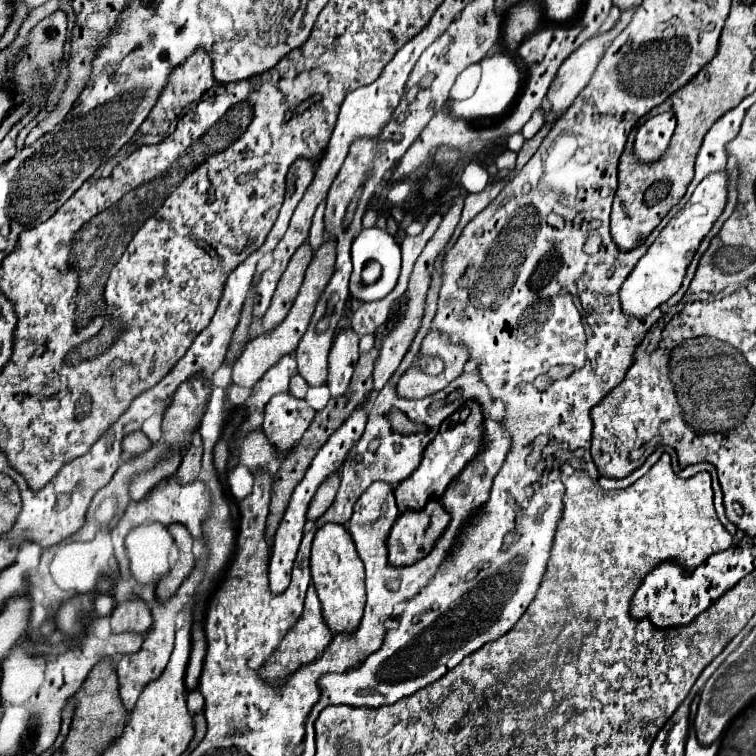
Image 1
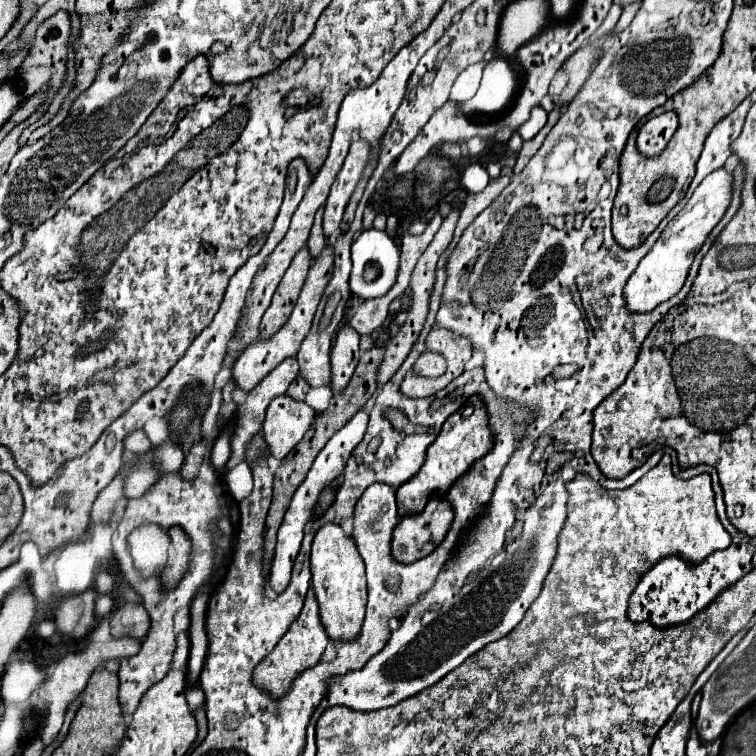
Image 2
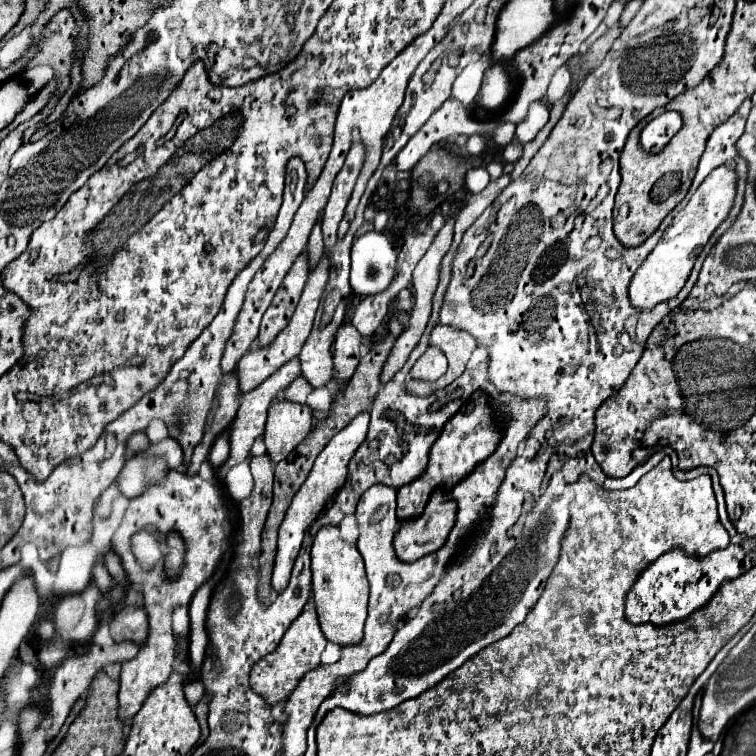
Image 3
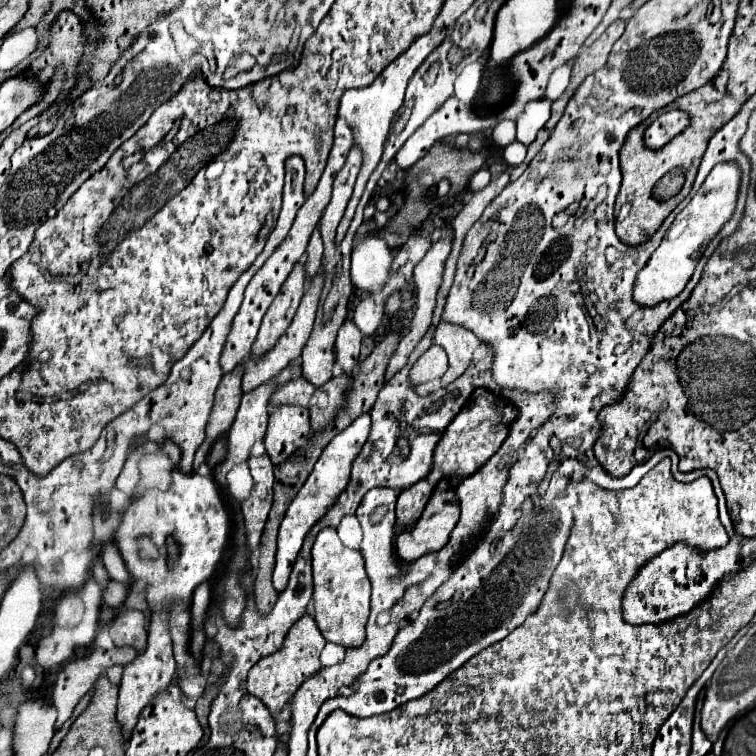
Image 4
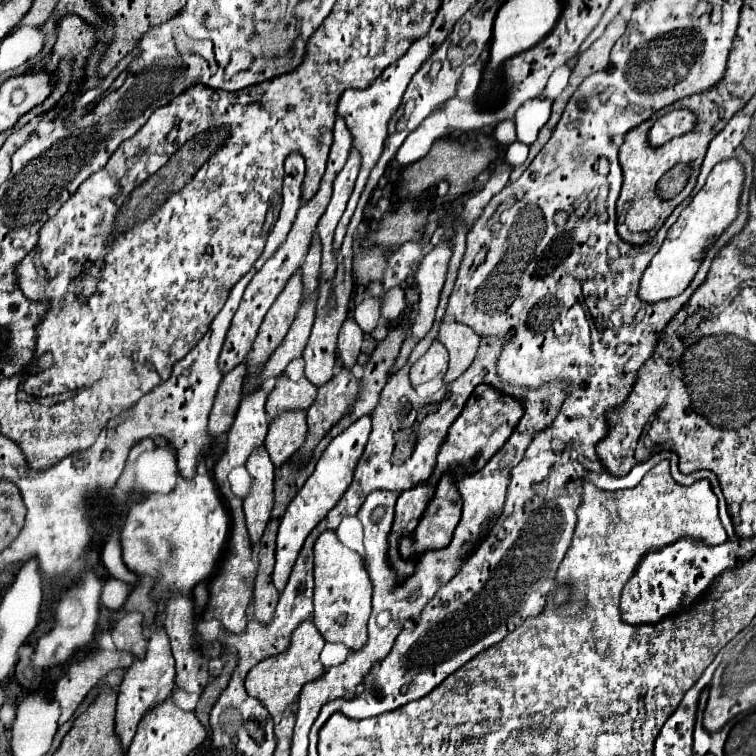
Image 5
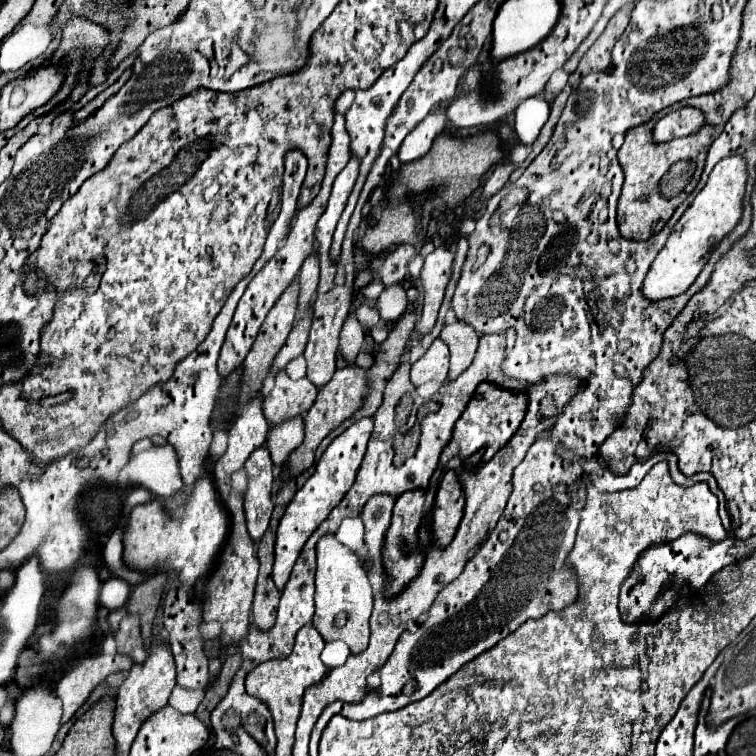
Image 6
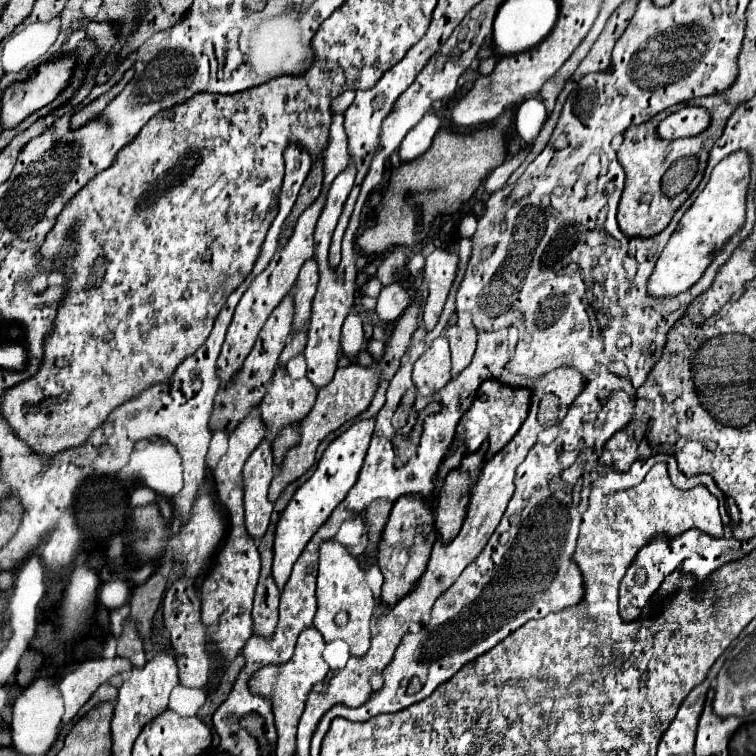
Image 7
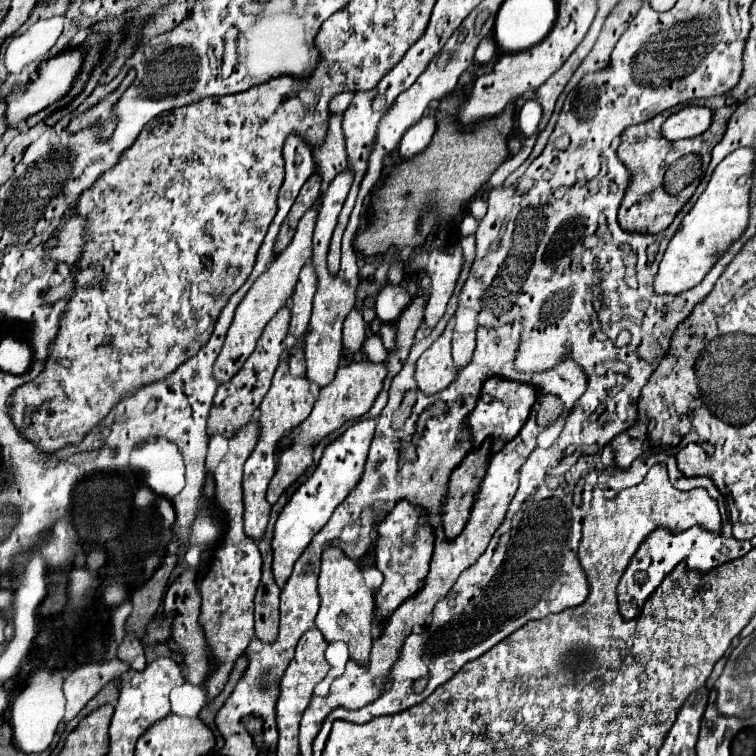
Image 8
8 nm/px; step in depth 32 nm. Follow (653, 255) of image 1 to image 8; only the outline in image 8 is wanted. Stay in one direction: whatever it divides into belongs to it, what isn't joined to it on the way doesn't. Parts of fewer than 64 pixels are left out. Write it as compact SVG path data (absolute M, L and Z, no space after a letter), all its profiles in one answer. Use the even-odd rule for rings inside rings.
M740 148L724 158L712 172L706 190L700 194L692 210L684 216L678 232L672 236L654 276L652 288L656 294L680 294L694 288L718 260L722 252L746 230L748 224L748 196L752 186L754 152Z

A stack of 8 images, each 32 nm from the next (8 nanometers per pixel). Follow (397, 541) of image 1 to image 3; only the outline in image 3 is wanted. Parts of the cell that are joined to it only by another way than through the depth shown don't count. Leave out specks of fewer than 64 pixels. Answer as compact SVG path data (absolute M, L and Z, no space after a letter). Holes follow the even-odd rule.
M434 492L430 502L426 504L424 512L416 518L408 518L400 524L400 530L394 534L394 552L396 558L402 562L416 562L426 554L436 552L442 544L444 538L448 536L448 532L452 530L454 518L456 516L456 502L452 500L452 496L448 492Z

